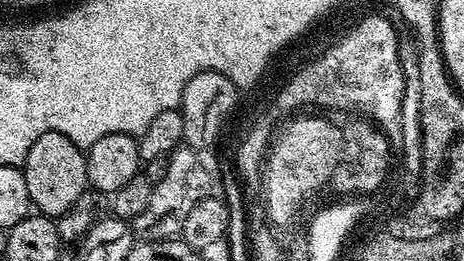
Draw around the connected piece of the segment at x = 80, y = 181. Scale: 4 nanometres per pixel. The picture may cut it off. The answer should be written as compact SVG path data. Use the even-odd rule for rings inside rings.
M47 131L30 145L22 170L26 177L26 189L30 193L33 208L41 215L55 217L66 213L84 191L89 190L88 161L85 152L70 137L57 131Z

